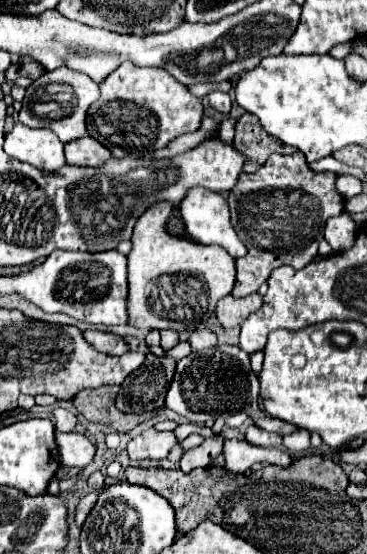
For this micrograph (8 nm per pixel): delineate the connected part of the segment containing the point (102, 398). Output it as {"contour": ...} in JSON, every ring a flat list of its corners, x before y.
{"contour":[[104,386,96,390,82,390,72,402,76,410,94,424,112,426,116,432,130,432,136,424,152,418,156,412,148,414,122,414,114,406,114,398,120,386]]}

